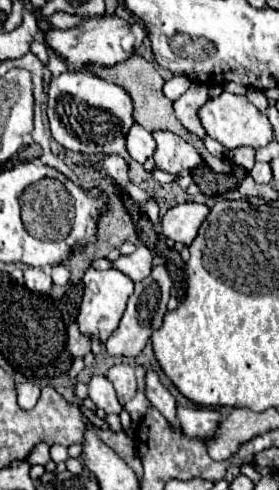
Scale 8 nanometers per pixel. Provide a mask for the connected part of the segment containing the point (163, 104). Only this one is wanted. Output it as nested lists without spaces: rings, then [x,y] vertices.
[[[134,53],[134,55],[132,55],[128,61],[124,61],[124,63],[118,63],[118,65],[114,65],[114,67],[92,67],[92,71],[94,71],[96,75],[100,75],[102,79],[124,87],[124,89],[130,93],[130,97],[132,97],[132,101],[134,101],[134,121],[138,121],[142,127],[146,127],[148,131],[172,131],[172,133],[180,135],[184,141],[192,143],[192,145],[198,149],[198,153],[202,155],[202,159],[210,165],[212,171],[216,171],[216,173],[230,173],[230,171],[232,171],[232,163],[222,161],[220,157],[210,155],[210,153],[206,151],[204,143],[202,143],[200,139],[196,139],[196,135],[192,135],[190,131],[186,131],[186,129],[180,125],[180,121],[174,117],[172,101],[166,99],[166,95],[162,93],[164,79],[158,75],[154,63],[150,63],[150,61],[146,61],[144,57],[140,57],[138,53]]]

